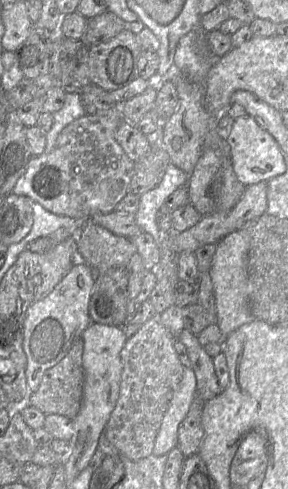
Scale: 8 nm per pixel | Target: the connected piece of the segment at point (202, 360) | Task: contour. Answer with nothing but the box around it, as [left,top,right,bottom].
[177,329,222,402]

